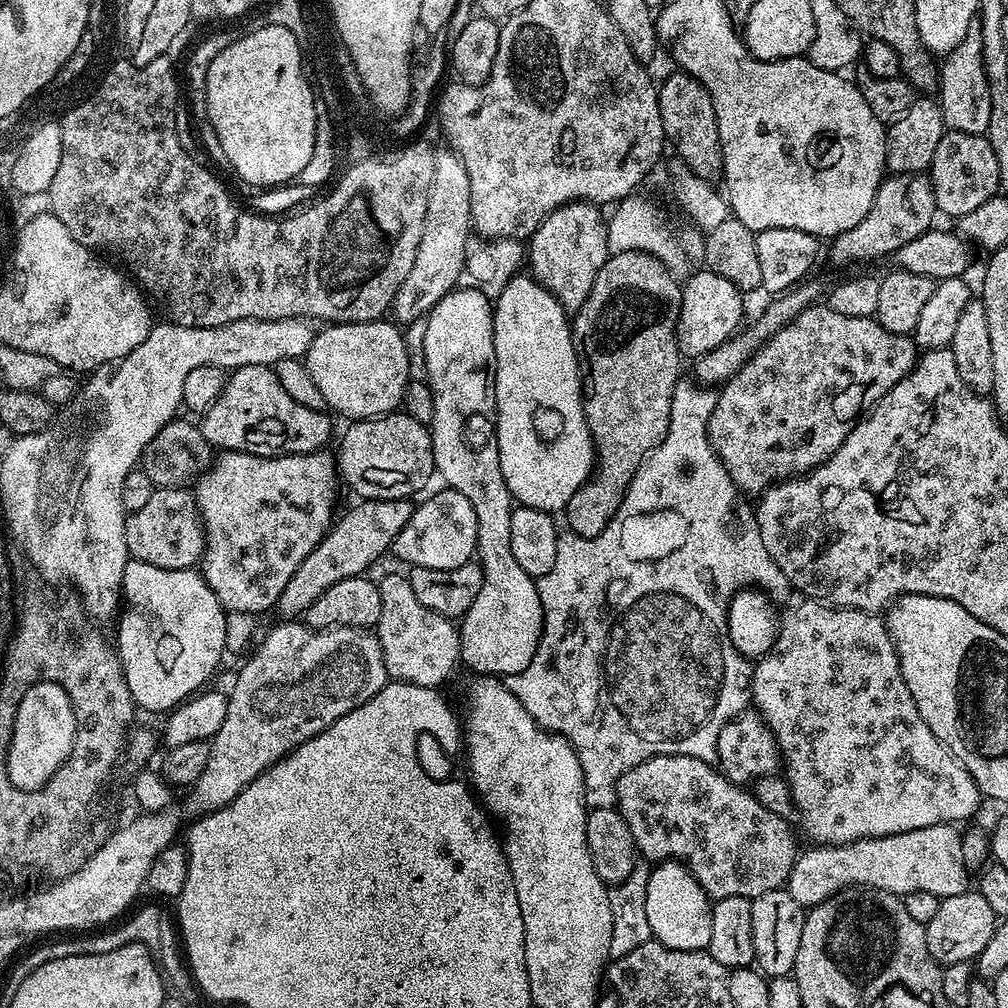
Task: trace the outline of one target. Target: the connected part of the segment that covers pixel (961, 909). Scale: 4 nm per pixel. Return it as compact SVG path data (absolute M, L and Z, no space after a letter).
M969 890L962 894L954 894L941 899L938 914L930 918L924 933L928 949L937 964L947 966L950 964L967 964L975 961L986 950L990 938L998 927L998 918L994 910L990 910L990 902L982 898L978 890Z

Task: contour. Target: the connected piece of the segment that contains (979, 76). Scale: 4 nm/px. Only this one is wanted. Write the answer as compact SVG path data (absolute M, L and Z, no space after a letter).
M979 31L968 32L966 38L962 38L962 42L958 42L958 46L954 46L954 50L947 53L943 60L939 65L938 103L944 115L945 129L962 134L974 134L975 136L985 135L990 126L990 90L988 89L988 79L982 62L982 38Z

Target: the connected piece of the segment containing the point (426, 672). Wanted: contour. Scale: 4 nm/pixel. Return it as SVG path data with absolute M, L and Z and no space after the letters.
M392 572L379 577L378 583L382 614L378 614L374 631L389 677L401 684L439 689L456 664L461 663L459 627L449 617L426 610L426 606L418 602L414 590L410 590L407 575Z

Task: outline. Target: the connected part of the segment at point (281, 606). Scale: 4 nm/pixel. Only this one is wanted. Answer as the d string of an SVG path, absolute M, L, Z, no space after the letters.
M364 498L359 501L344 517L337 519L332 527L328 529L322 539L318 542L318 546L314 546L314 550L310 550L310 554L298 566L298 570L294 570L294 574L290 578L290 582L286 582L286 590L282 590L282 594L276 600L274 609L275 615L280 615L279 619L284 622L292 622L297 618L303 617L304 611L315 602L322 594L326 594L326 590L330 586L334 586L334 582L342 582L346 578L354 578L355 576L363 576L369 570L368 567L379 558L385 551L391 549L392 543L398 538L398 534L406 526L406 522L410 522L412 510L414 507L411 499L406 500L378 500L375 498Z

